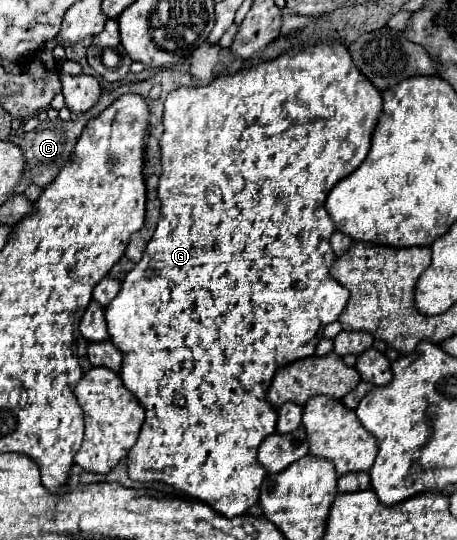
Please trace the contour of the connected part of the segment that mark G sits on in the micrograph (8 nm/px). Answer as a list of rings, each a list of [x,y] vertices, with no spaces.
[[[317,39],[309,47],[291,49],[277,59],[261,61],[259,65],[245,67],[233,75],[219,75],[205,87],[179,87],[167,95],[163,113],[165,131],[159,143],[163,159],[163,173],[159,179],[161,217],[145,247],[143,259],[127,273],[121,283],[121,291],[111,305],[105,307],[111,343],[123,353],[123,385],[139,399],[147,413],[139,439],[127,455],[127,471],[131,479],[143,483],[163,481],[173,485],[189,497],[207,503],[217,513],[225,513],[225,517],[237,517],[257,503],[259,485],[267,475],[267,471],[257,463],[257,449],[261,441],[275,431],[277,423],[277,411],[265,401],[269,383],[279,367],[315,355],[315,347],[323,337],[325,325],[337,321],[349,301],[349,291],[331,275],[335,253],[329,239],[335,225],[325,211],[325,199],[327,191],[331,191],[337,181],[353,173],[367,157],[381,109],[381,93],[357,69],[357,65],[353,65],[351,53],[343,39]]]

